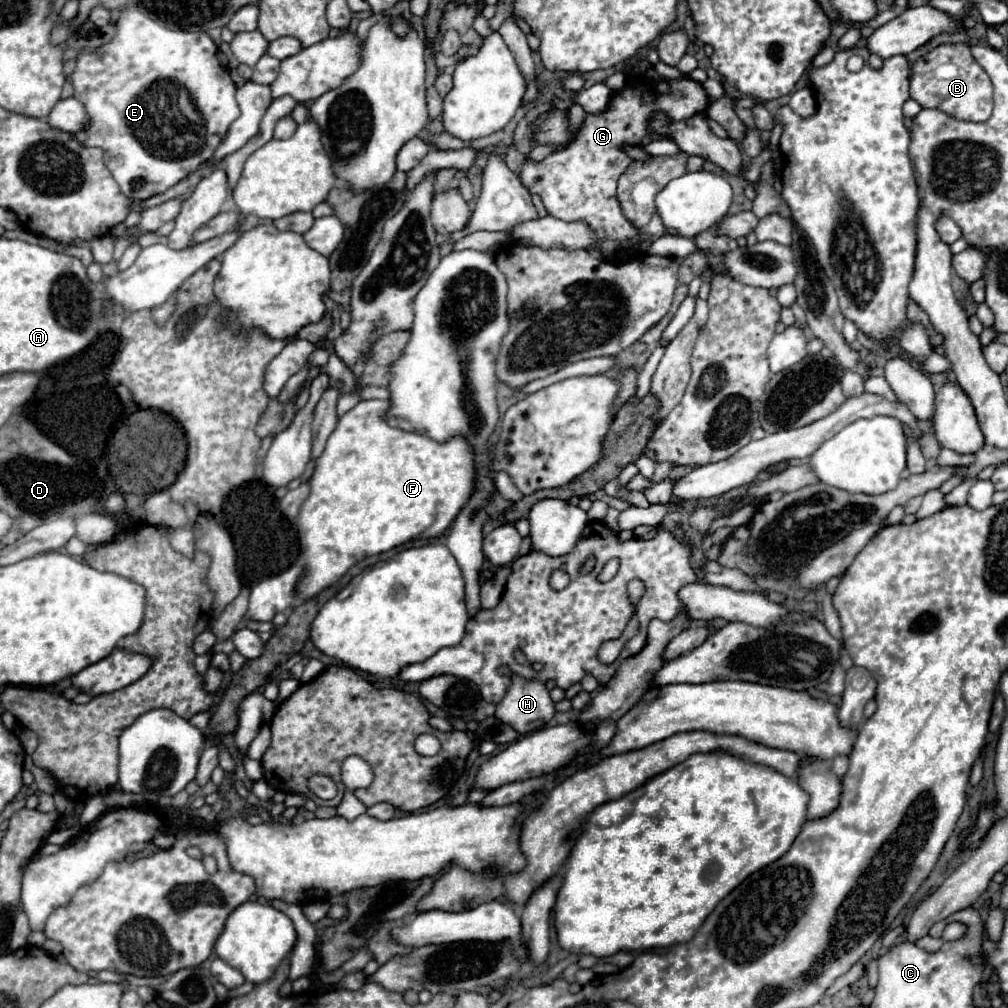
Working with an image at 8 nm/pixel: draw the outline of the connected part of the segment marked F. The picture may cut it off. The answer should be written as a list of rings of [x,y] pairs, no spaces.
[[[360,400],[340,418],[322,456],[316,460],[310,478],[310,496],[298,516],[298,538],[306,558],[306,574],[298,584],[300,598],[310,598],[332,586],[344,572],[368,556],[388,552],[410,540],[440,536],[472,496],[472,486],[476,486],[476,456],[472,444],[464,436],[440,444],[418,432],[390,426],[386,422],[388,410],[388,400]]]

